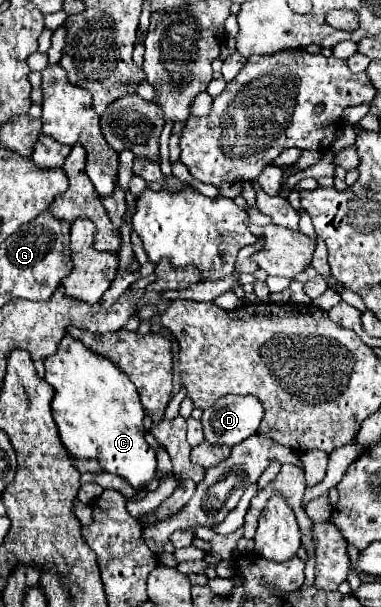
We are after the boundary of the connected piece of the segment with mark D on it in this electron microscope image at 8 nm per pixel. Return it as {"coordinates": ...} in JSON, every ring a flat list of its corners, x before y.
{"coordinates":[[223,396,201,416,205,440,219,446,235,446,253,436,261,424,263,406,255,396]]}

